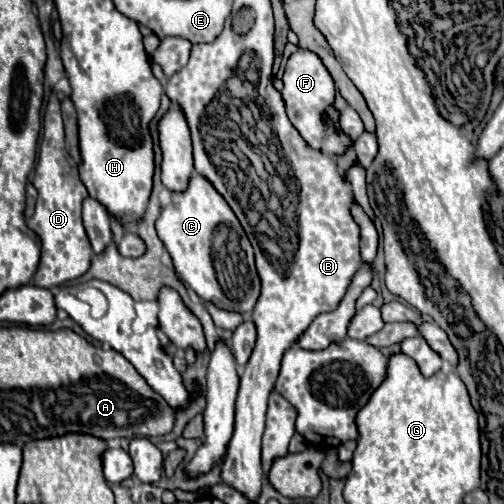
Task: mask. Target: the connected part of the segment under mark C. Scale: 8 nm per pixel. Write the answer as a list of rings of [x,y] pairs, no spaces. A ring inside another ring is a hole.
[[[193,172],[193,176],[189,178],[189,186],[183,192],[171,192],[173,196],[173,208],[163,208],[159,218],[157,218],[157,234],[161,238],[161,242],[165,244],[175,272],[177,276],[191,286],[191,290],[201,298],[201,300],[209,300],[213,302],[217,308],[223,310],[233,310],[233,312],[241,312],[247,314],[253,310],[257,298],[259,298],[259,278],[255,272],[255,264],[253,264],[253,248],[249,238],[245,236],[237,216],[233,214],[233,210],[229,208],[229,204],[225,202],[225,198],[213,188],[213,184],[209,184],[209,180],[205,180],[205,176]],[[211,248],[217,248],[217,268],[213,266],[213,254]]]

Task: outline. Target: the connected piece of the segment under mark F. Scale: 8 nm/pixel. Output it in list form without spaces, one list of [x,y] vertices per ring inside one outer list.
[[[297,50],[289,56],[287,66],[285,66],[285,74],[283,74],[283,102],[285,102],[285,110],[287,116],[291,120],[291,124],[299,130],[299,134],[305,138],[305,142],[311,148],[323,150],[327,154],[341,154],[345,152],[345,148],[351,144],[351,140],[345,134],[337,134],[333,130],[333,122],[331,118],[323,118],[323,114],[331,108],[333,98],[335,98],[335,84],[333,78],[329,76],[327,68],[321,64],[321,58],[315,52],[309,50]]]

